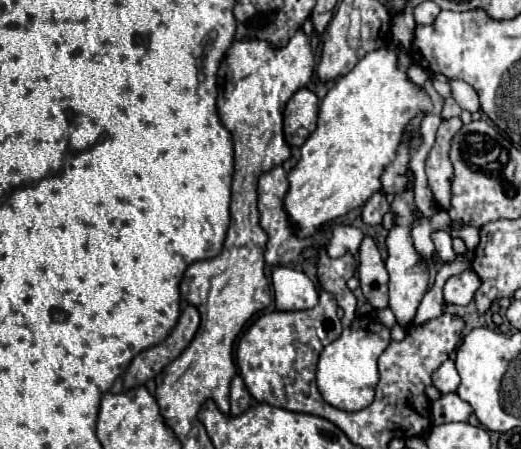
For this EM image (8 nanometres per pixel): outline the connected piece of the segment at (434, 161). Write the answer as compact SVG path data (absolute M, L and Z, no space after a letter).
M461 118L443 120L437 130L435 144L427 156L425 172L439 210L451 208L451 182L455 178L455 170L449 160L449 150L451 150L451 140L461 130L461 126L463 126Z

